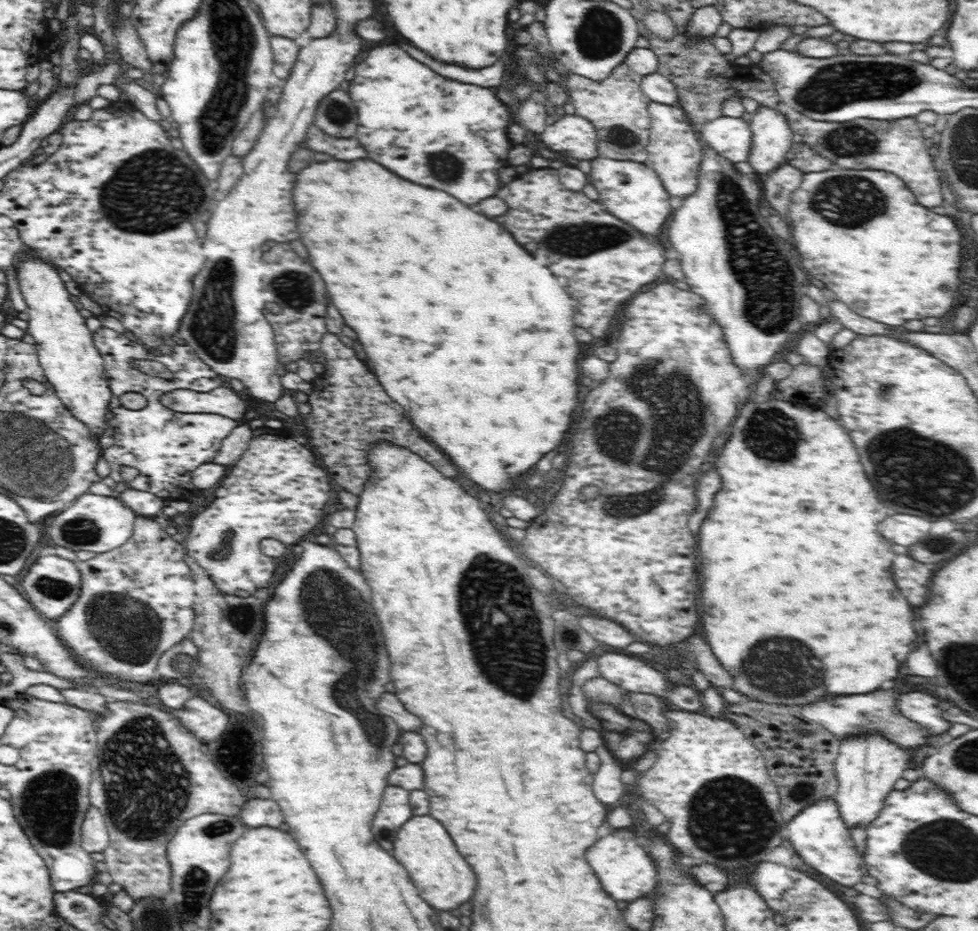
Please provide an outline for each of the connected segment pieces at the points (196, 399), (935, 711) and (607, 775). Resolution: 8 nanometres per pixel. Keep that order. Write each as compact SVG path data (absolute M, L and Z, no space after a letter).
M220 386L205 393L187 389L161 396L162 404L178 413L210 413L243 422L246 404L230 387Z
M924 692L900 693L895 702L897 711L908 720L920 724L930 734L942 734L950 728L950 722L942 720L938 698Z
M604 744L595 751L600 757L600 768L596 774L593 774L594 795L605 804L605 807L612 809L618 805L616 802L621 800L622 794L625 792L625 785L620 777L623 767Z

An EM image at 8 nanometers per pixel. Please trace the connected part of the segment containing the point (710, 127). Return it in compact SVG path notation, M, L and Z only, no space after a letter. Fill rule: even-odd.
M722 116L697 129L702 144L710 145L732 163L746 162L752 150L752 131L742 118Z

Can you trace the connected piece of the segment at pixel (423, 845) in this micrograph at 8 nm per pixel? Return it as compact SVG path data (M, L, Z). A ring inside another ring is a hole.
M414 815L393 835L394 858L408 870L416 888L432 908L436 910L456 910L474 896L476 878L466 860L458 854L452 838L444 830L440 821L432 816Z

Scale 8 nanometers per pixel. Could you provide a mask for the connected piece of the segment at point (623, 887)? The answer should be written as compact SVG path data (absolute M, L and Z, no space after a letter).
M614 830L612 834L604 834L604 838L599 838L598 842L586 852L586 858L590 866L594 868L596 876L600 878L604 890L618 900L632 902L640 897L645 897L657 892L659 871L650 853L646 852L644 846L640 844L636 832L630 830Z

